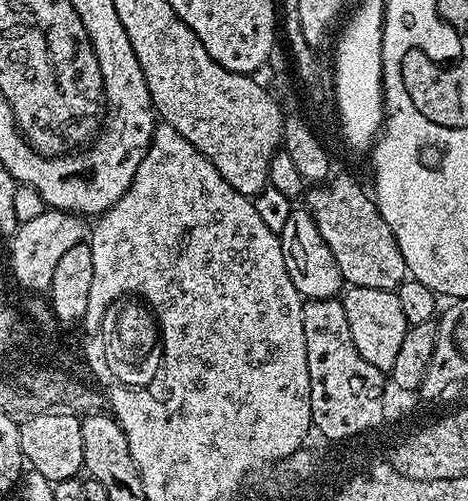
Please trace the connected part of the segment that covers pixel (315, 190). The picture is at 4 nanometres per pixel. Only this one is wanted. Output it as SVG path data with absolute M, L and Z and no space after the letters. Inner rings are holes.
M334 177L326 183L316 184L306 190L305 208L317 223L321 239L329 243L329 251L333 251L333 259L337 259L337 267L341 267L344 282L351 287L377 287L392 291L398 289L400 283L408 276L407 264L397 247L393 231L389 231L389 223L385 223L379 206L375 204L368 190L366 193L351 177Z

